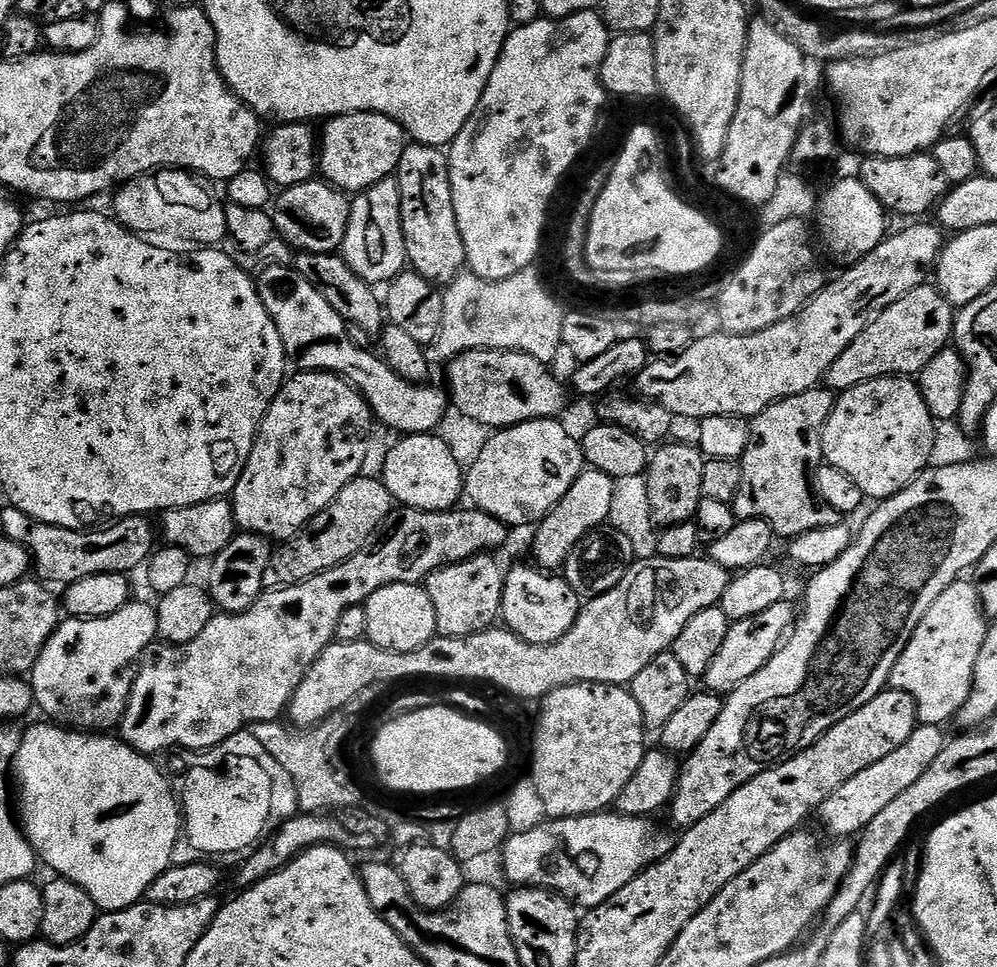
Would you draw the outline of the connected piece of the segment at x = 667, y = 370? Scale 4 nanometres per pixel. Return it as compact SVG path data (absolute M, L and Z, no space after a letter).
M912 222L909 228L889 235L873 252L866 254L855 264L845 267L837 280L829 279L824 289L801 310L793 312L790 318L777 319L774 326L758 330L754 334L730 334L727 330L715 330L709 336L693 339L686 350L676 356L649 359L648 364L634 378L634 385L641 397L649 402L659 402L673 416L685 416L698 421L714 414L730 414L751 418L774 402L802 394L817 387L823 381L830 366L902 294L914 290L922 282L920 267L935 265L944 251L946 236L935 223Z

